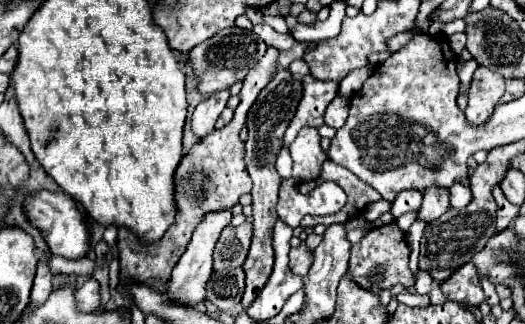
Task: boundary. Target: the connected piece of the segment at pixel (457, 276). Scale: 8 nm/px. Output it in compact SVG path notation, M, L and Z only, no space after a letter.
M472 262L454 270L452 276L440 284L440 290L448 300L454 302L468 302L472 306L480 306L484 302L484 290Z

